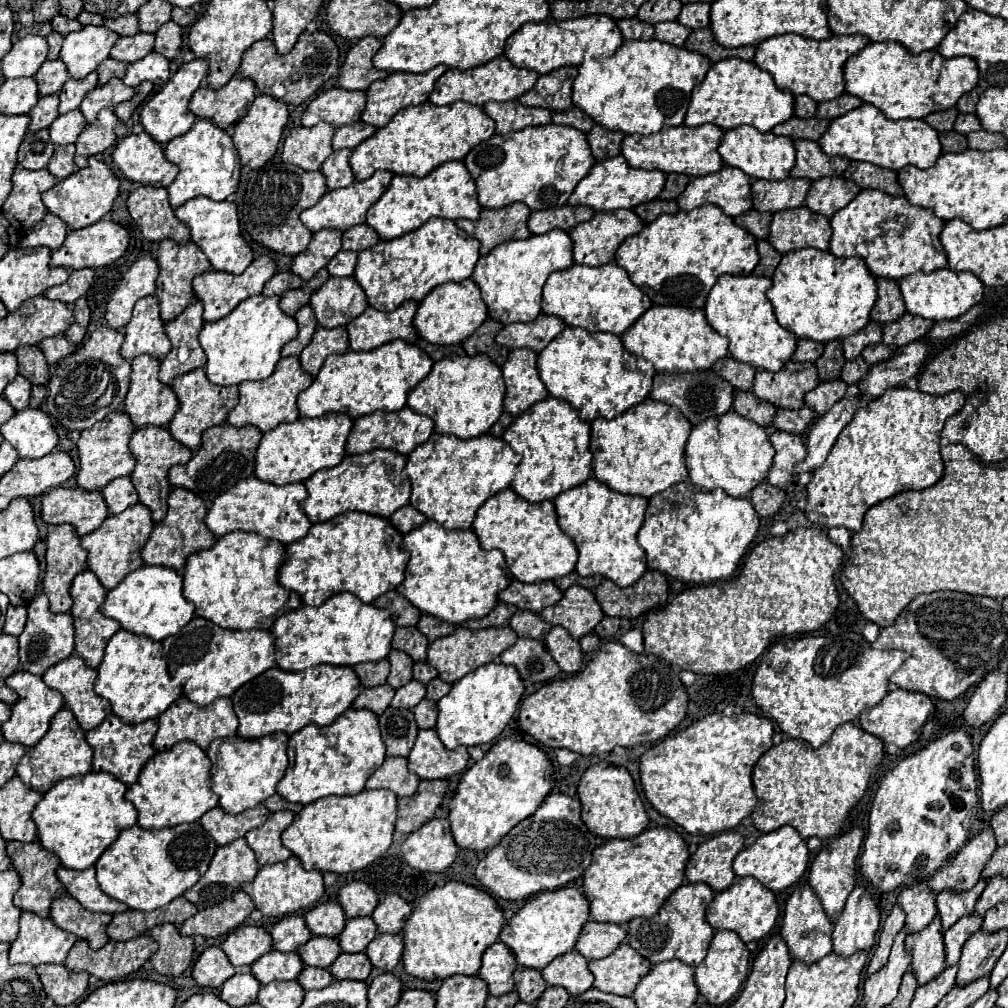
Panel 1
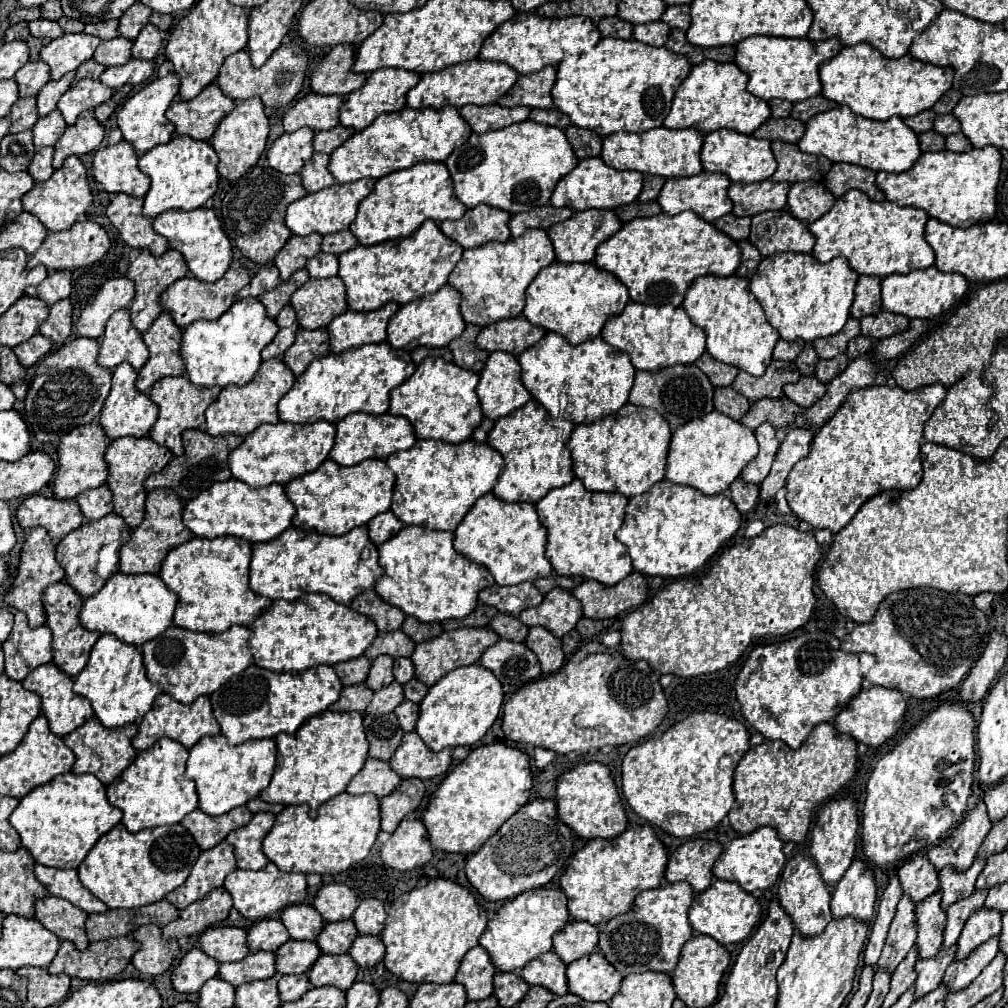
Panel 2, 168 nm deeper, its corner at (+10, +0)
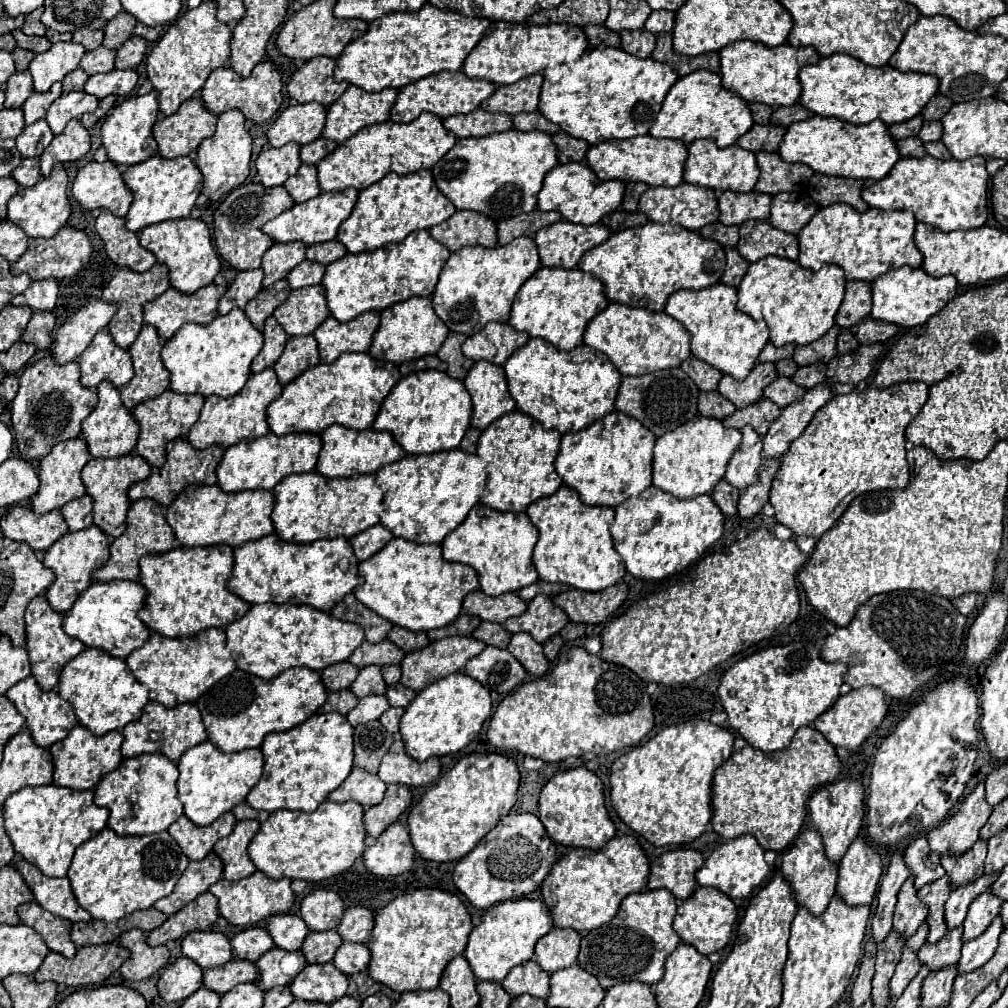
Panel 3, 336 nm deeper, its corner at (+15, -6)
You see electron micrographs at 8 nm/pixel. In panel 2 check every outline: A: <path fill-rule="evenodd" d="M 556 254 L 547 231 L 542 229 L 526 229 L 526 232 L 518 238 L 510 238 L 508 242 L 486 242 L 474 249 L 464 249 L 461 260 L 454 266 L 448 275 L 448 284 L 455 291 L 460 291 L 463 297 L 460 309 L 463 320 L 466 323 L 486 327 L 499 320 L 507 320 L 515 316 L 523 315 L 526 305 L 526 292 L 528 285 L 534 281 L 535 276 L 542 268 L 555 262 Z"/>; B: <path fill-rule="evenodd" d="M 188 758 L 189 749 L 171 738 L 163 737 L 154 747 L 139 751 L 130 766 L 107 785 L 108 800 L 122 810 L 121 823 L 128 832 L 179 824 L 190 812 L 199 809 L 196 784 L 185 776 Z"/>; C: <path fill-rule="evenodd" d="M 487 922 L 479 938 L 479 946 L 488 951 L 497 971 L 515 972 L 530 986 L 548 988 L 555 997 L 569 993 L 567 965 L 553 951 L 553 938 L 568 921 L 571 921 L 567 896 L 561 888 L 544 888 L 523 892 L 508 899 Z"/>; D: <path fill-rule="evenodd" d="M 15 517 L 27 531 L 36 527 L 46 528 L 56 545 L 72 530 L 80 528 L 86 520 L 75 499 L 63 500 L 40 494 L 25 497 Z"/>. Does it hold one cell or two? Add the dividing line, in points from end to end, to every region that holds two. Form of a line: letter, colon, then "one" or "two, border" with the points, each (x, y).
A: one
B: one
C: two, border (552, 951), (546, 951), (534, 957), (520, 973)
D: one

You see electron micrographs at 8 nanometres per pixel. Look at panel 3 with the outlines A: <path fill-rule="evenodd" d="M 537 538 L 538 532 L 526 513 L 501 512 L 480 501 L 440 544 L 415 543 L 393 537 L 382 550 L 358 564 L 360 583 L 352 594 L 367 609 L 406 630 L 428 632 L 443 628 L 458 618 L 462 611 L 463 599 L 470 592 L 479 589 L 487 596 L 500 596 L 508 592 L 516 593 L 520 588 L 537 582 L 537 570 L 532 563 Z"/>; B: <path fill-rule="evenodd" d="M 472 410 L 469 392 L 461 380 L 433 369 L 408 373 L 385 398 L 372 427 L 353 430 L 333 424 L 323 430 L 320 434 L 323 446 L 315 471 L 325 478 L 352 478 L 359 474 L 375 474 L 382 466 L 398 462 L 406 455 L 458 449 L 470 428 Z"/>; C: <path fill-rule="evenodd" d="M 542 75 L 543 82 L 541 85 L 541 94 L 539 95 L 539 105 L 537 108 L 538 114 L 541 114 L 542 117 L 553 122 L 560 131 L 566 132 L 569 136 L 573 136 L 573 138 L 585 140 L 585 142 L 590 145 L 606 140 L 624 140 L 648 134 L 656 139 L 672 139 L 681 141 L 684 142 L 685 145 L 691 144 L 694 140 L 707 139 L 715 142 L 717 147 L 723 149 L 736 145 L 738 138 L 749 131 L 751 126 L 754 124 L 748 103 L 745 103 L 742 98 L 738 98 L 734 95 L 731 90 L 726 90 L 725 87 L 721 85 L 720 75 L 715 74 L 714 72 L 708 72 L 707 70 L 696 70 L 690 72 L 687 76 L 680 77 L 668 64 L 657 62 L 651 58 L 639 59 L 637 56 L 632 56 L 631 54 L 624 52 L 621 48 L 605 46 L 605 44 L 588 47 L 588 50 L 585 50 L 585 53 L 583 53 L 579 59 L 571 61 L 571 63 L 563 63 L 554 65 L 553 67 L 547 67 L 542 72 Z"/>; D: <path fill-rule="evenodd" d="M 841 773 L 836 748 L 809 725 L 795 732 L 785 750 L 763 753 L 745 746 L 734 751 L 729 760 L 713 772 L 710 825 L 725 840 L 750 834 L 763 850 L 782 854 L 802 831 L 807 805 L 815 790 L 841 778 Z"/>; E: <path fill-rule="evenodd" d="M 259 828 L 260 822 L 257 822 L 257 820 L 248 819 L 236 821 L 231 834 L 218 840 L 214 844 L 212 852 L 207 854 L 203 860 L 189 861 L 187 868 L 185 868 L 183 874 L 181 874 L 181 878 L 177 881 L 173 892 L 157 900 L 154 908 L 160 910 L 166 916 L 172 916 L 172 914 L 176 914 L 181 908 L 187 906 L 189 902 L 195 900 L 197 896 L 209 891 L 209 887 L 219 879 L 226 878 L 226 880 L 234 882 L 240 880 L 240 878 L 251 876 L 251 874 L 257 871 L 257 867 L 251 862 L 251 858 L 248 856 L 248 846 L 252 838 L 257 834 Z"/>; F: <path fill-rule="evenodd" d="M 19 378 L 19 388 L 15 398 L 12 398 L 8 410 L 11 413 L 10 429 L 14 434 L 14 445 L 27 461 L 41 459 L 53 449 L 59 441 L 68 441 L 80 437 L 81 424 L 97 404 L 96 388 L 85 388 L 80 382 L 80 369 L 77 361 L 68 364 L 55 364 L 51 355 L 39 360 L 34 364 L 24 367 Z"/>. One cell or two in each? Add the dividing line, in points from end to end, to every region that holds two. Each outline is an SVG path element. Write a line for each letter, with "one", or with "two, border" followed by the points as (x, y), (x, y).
A: two, border (440, 544), (442, 556), (446, 560), (466, 563), (476, 573), (479, 588)
B: two, border (371, 429), (386, 431), (406, 454)
C: two, border (679, 76), (662, 99), (660, 109), (648, 129), (648, 133)
D: one
E: two, border (212, 850), (222, 862), (222, 877)
F: one

